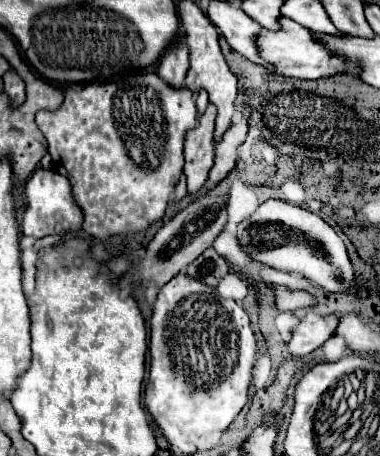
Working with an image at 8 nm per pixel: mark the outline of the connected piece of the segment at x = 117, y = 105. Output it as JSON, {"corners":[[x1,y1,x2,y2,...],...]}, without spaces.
{"corners":[[141,69,133,75,127,75,125,79,109,81,109,83,87,83,83,89,69,89,65,95,65,101,59,109,55,111,39,111,37,113,37,127,45,135,49,143,49,153,53,157,53,169,59,171,63,177,69,179,71,183,71,193,75,203,83,211,83,231,97,237,97,239,107,239,107,233,135,233,147,229,151,223,159,221,167,209,169,195,175,189,175,183,179,181,179,175,183,171,183,141,185,141,185,131,195,127,197,123,197,107,193,99,193,91,183,87,171,87,169,83,163,83,163,79,153,71,153,69]]}

